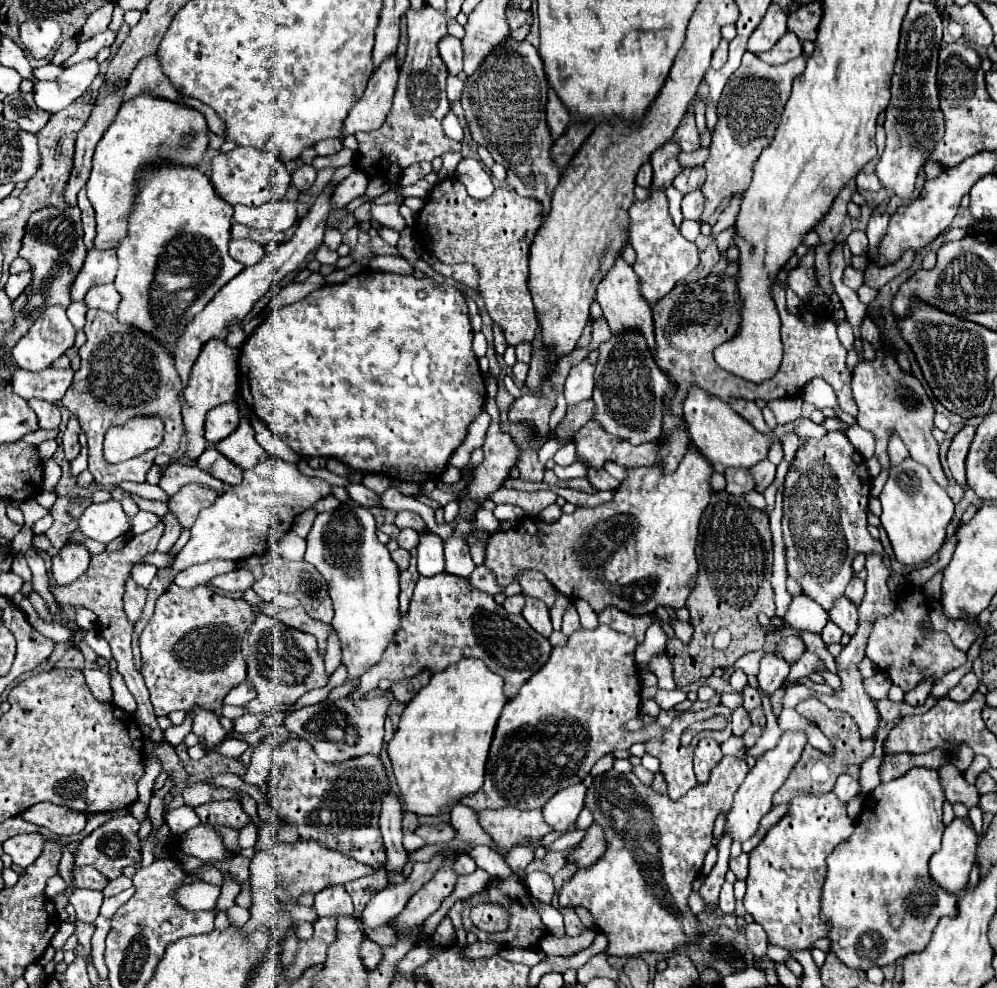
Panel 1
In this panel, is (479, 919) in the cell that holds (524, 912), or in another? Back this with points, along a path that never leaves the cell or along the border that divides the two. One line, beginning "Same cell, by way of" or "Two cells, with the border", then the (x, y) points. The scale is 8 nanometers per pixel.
Two cells, with the border (472, 906), (476, 906), (479, 904), (492, 904), (505, 908), (505, 912), (507, 914), (507, 928), (505, 928), (505, 931), (501, 932)

